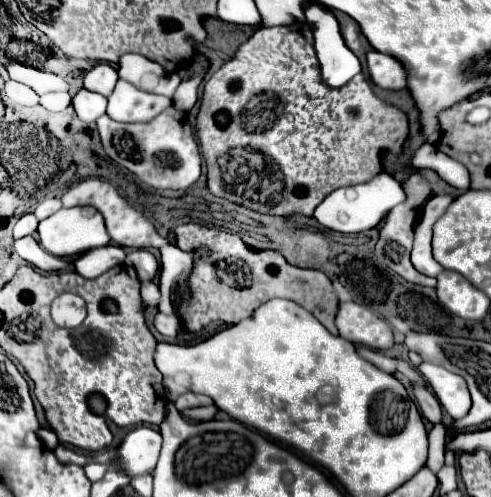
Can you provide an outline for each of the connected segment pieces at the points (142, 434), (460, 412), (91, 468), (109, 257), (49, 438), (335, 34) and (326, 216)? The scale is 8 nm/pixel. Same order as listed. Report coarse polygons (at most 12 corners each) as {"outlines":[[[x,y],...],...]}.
{"outlines":[[[138,427],[124,437],[118,457],[132,477],[154,471],[160,431]],[[432,363],[418,371],[440,405],[462,419],[470,411],[460,375]],[[90,463],[84,467],[90,481],[102,479],[108,465]],[[106,245],[80,255],[82,277],[98,277],[124,263],[122,247]],[[44,427],[38,431],[38,437],[49,450],[59,444],[57,435]],[[304,9],[322,81],[334,89],[360,73],[334,13]],[[372,181],[332,191],[314,219],[340,233],[374,229],[404,201],[400,183]]]}

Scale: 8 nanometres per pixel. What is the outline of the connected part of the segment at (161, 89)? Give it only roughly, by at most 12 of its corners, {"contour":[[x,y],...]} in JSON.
{"contour":[[122,55],[118,75],[142,91],[170,99],[180,85],[162,65]]}

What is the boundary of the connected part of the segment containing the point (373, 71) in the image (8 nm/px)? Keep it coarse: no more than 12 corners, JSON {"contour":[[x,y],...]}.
{"contour":[[368,51],[370,79],[382,89],[404,89],[402,65]]}

